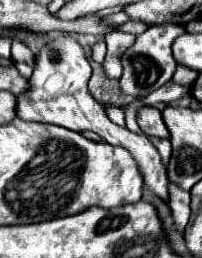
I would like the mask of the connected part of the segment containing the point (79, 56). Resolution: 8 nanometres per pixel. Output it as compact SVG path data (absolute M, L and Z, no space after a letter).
M59 36L55 40L47 40L43 48L35 54L35 66L29 78L31 92L17 96L17 116L21 120L55 124L75 132L91 130L91 132L97 132L105 142L127 148L141 170L145 186L157 196L161 196L163 200L167 200L167 170L161 164L161 156L157 148L151 144L151 140L145 134L135 134L125 126L117 126L107 118L107 114L103 114L103 106L95 102L87 90L89 76L91 76L89 60L75 38Z

